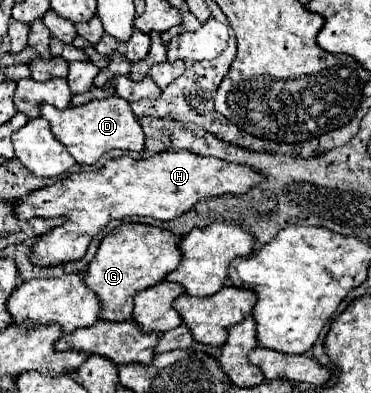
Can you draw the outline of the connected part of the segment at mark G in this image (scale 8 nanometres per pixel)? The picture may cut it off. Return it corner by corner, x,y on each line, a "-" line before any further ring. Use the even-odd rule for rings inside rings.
124,224
102,238
94,260
90,262
84,280
102,302
102,316
110,322
122,322
132,318
134,296
152,284
158,284
170,274
182,260
180,252
182,236
170,230
162,230
148,224

